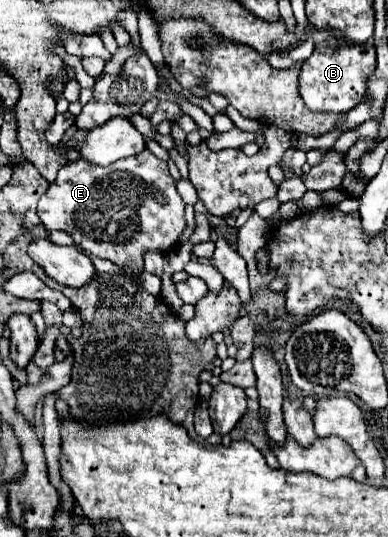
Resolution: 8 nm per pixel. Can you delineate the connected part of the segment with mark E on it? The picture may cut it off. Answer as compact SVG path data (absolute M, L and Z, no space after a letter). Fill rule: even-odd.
M143 150L105 168L89 166L83 160L63 166L39 200L37 212L45 228L67 232L85 254L109 260L121 268L143 270L145 252L167 256L179 246L179 238L187 226L183 208L185 204L167 164L153 152ZM127 176L137 182L127 182Z

